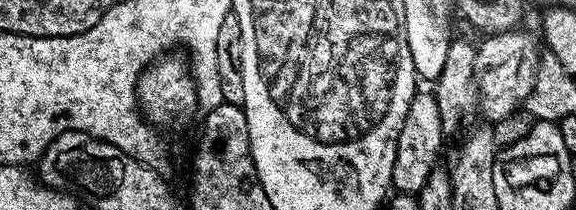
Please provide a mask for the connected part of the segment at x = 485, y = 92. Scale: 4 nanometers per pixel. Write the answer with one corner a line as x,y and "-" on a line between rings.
511,31
487,36
483,40
486,42
482,46
479,44
474,54
474,75
478,86
480,113
490,123
515,116
534,92
540,64
540,41
537,36
534,38
532,34
522,32

